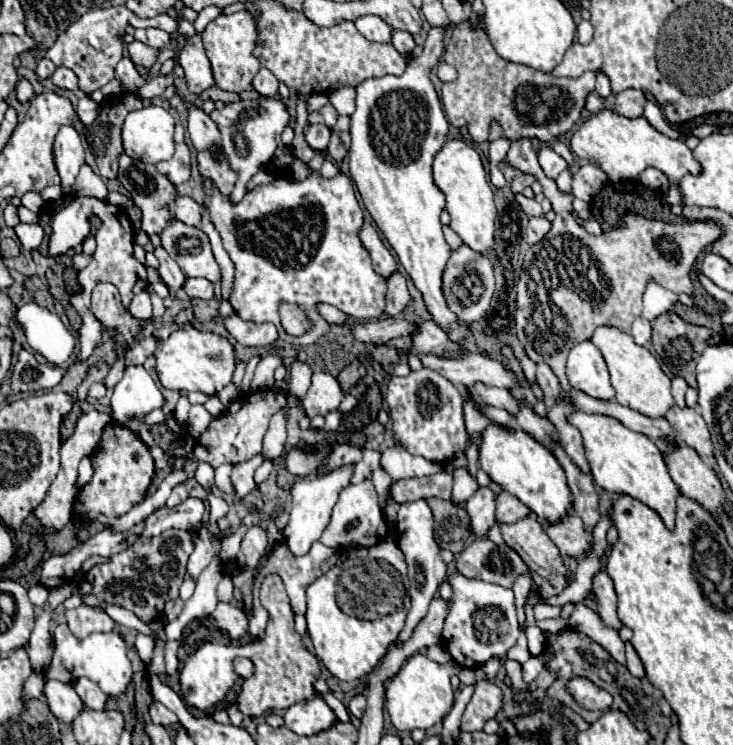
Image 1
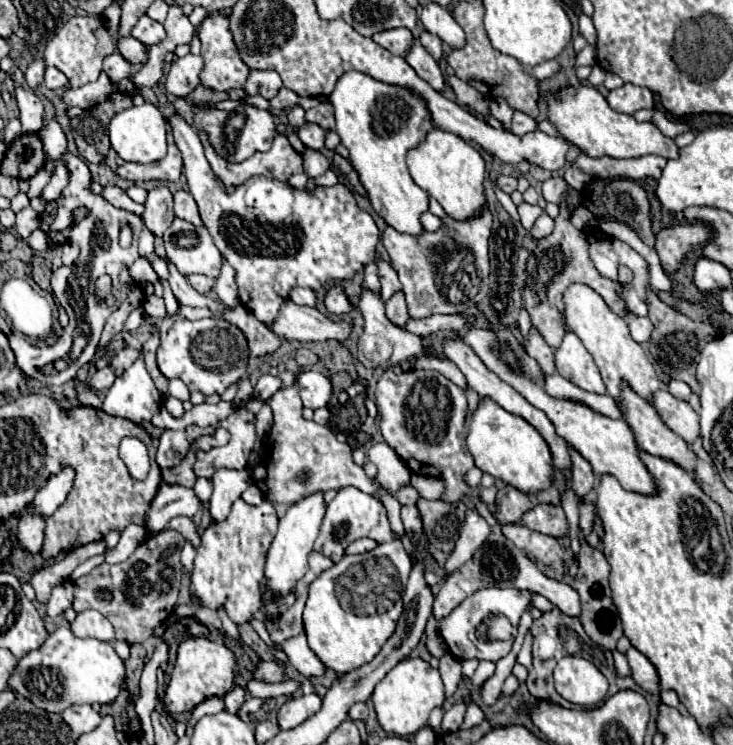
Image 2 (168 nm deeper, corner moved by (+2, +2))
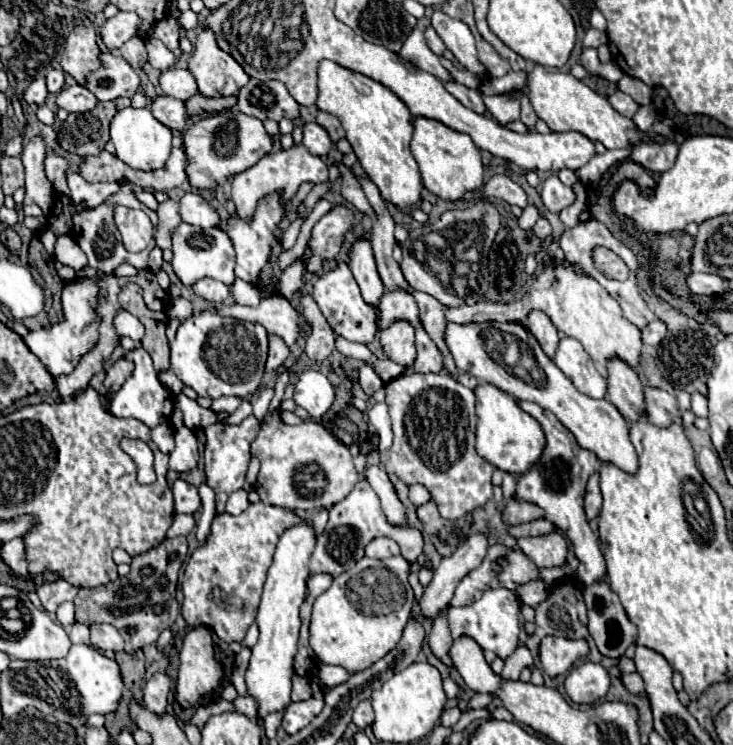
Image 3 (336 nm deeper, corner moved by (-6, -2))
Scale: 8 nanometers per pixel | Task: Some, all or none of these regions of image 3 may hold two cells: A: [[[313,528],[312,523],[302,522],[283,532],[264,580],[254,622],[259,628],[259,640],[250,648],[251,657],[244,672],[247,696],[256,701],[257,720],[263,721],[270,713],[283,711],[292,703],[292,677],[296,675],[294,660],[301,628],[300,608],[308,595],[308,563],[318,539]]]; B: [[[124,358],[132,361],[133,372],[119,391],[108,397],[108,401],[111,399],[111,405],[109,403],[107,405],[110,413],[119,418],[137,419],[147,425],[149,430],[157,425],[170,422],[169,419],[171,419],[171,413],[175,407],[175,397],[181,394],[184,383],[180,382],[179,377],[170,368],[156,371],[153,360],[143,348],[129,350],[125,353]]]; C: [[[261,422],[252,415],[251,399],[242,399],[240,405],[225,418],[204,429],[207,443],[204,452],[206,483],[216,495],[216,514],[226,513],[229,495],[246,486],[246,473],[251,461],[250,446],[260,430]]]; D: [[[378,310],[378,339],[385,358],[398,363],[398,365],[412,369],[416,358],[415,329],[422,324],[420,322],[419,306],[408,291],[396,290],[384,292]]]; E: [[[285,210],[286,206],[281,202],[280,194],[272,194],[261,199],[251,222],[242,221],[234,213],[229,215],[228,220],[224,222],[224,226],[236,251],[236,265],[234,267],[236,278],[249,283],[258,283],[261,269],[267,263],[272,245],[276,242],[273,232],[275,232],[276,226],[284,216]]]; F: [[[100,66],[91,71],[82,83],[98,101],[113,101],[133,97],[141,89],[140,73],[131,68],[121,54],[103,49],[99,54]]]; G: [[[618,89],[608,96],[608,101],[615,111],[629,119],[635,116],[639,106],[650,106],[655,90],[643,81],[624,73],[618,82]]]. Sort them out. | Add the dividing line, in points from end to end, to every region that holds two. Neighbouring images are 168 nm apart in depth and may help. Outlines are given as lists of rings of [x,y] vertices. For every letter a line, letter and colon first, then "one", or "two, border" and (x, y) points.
A: one
B: two, border (158, 372), (155, 377), (169, 391), (176, 395)
C: two, border (251, 415), (249, 414), (238, 424), (225, 424), (218, 421)
D: two, border (413, 328), (408, 322), (400, 320), (379, 331)
E: one
F: one
G: two, border (619, 90), (628, 94), (640, 105)

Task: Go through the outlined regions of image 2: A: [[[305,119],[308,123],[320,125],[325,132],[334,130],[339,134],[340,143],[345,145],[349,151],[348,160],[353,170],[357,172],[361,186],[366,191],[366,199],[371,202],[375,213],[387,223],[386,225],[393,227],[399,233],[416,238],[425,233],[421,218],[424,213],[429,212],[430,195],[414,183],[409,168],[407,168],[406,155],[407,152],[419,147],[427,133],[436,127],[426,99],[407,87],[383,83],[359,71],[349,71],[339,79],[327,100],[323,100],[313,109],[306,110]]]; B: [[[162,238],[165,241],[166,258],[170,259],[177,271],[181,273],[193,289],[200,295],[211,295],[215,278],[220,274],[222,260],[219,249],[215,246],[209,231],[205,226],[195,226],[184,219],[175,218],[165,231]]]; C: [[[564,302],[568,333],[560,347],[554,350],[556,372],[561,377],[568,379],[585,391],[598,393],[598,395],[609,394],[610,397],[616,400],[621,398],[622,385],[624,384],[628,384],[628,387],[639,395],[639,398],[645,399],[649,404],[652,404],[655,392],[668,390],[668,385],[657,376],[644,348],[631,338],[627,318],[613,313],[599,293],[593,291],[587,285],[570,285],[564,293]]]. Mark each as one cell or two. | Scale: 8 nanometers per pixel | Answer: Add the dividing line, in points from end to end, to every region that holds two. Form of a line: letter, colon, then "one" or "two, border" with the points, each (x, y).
A: two, border (326, 100), (330, 103), (333, 110), (334, 130)
B: two, border (185, 277), (191, 273), (199, 273), (205, 274), (213, 280)
C: two, border (568, 332), (571, 331), (592, 356), (604, 383), (606, 393)

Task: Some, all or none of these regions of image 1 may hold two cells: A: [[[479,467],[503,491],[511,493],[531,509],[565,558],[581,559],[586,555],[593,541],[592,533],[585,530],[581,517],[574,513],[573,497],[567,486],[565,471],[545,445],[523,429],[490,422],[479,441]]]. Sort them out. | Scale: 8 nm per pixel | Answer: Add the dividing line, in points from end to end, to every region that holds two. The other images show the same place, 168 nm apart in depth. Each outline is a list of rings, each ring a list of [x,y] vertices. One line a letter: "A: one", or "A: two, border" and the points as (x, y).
A: two, border (573, 512), (568, 512), (555, 522), (544, 522), (542, 524)

